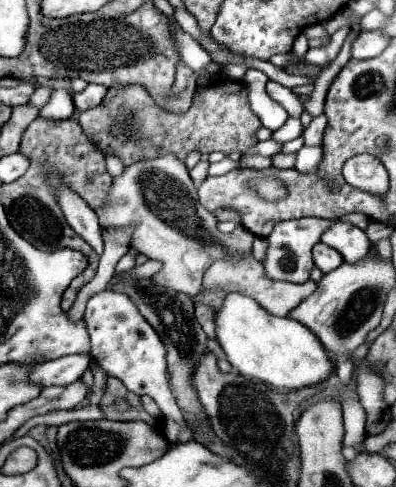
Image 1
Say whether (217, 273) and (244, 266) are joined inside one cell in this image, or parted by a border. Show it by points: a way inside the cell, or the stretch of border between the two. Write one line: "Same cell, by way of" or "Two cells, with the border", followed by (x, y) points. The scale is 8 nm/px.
Same cell, by way of (230, 274)

